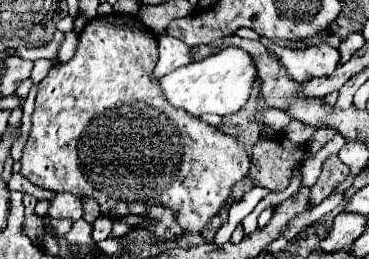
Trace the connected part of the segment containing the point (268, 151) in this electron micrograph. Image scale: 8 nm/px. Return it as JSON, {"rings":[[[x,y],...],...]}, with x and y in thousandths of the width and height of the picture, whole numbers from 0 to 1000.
{"rings":[[[770,517],[699,541],[683,571],[683,649],[672,680],[694,695],[694,718],[759,741],[780,718],[797,633],[818,610],[818,564],[791,556]]]}

